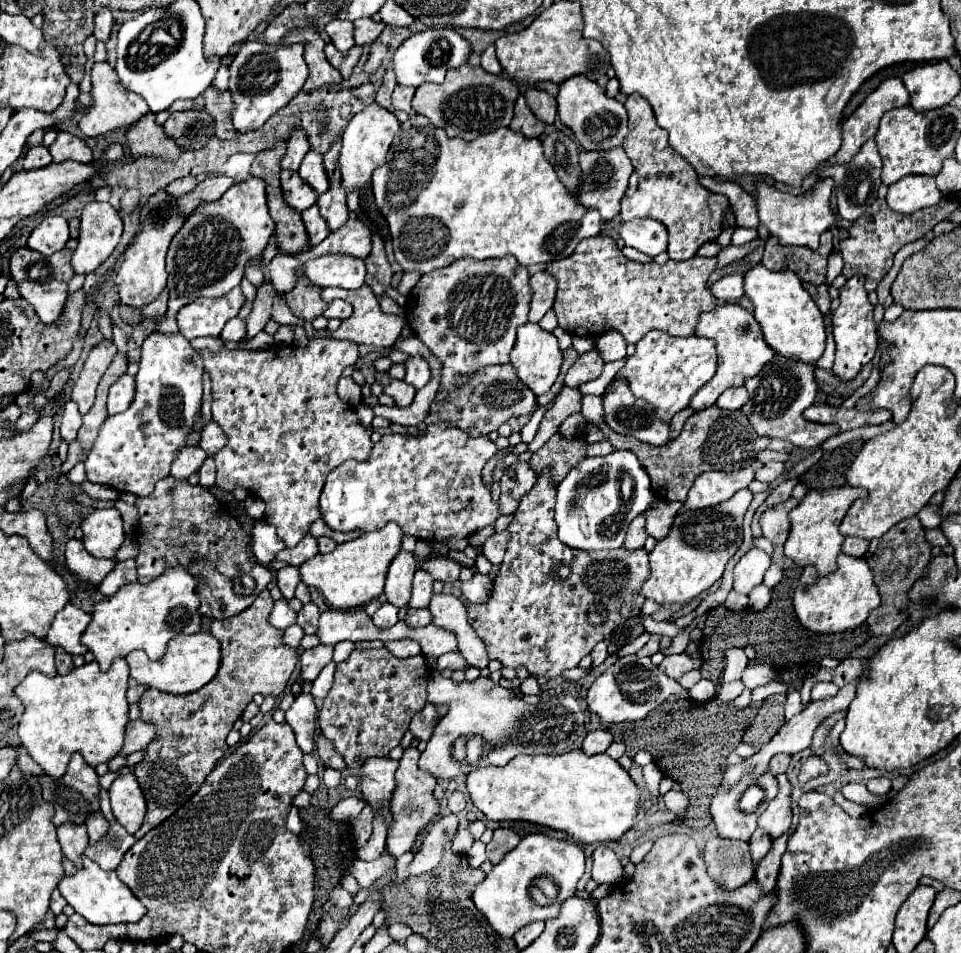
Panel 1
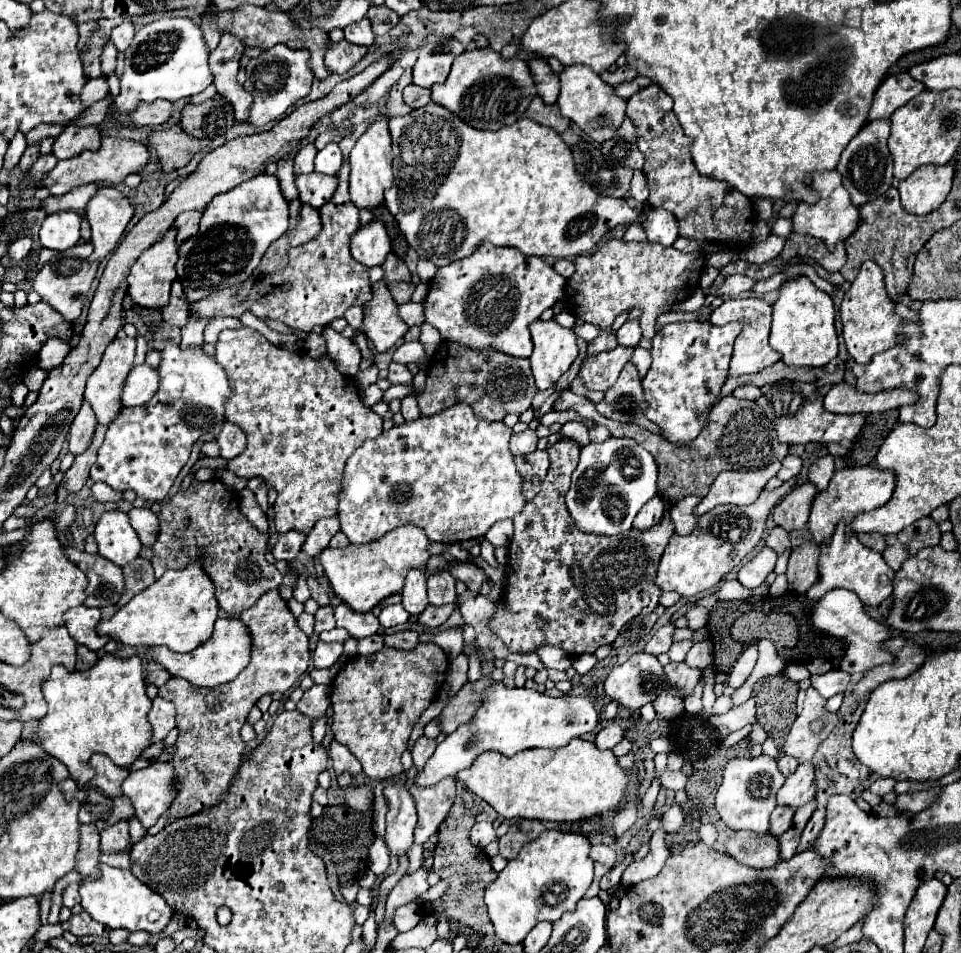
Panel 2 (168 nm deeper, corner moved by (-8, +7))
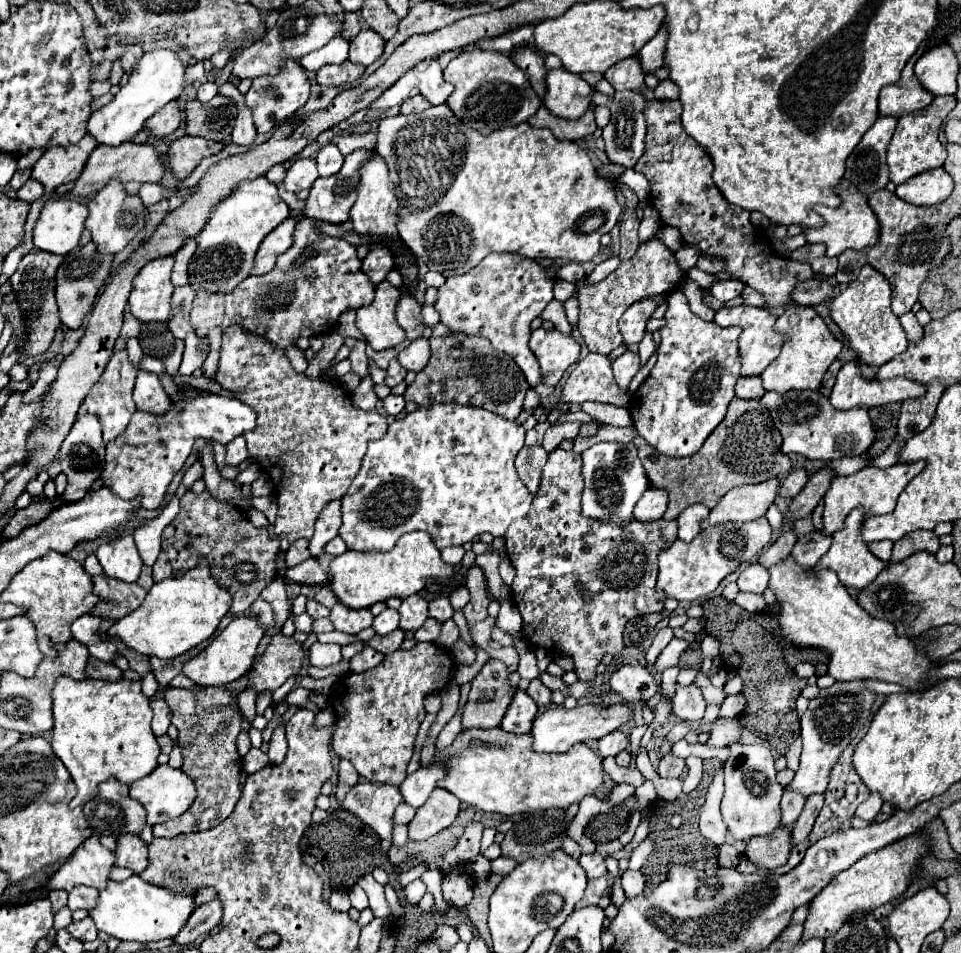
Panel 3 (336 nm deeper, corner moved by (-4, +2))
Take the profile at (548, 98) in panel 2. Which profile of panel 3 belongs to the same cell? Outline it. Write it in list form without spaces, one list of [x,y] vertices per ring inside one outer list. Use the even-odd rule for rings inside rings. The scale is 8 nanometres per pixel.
[[[516,46],[512,60],[516,62],[518,68],[524,70],[526,78],[530,80],[534,92],[544,98],[544,78],[546,78],[546,66],[544,66],[544,56],[538,54],[536,50],[532,50],[530,46]]]

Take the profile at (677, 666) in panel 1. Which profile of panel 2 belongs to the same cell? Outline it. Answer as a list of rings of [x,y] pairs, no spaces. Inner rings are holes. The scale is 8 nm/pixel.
[[[684,661],[682,663],[668,663],[664,667],[664,673],[666,673],[666,679],[670,685],[678,685],[684,695],[690,695],[690,691],[694,689],[694,685],[698,683],[700,679],[700,669],[694,669],[690,665],[686,665]]]

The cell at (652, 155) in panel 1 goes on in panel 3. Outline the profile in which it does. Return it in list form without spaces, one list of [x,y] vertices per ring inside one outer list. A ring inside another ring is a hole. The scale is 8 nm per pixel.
[[[680,100],[648,102],[644,114],[648,122],[646,150],[634,170],[648,178],[650,204],[658,210],[662,224],[678,228],[684,244],[696,246],[700,254],[722,258],[726,262],[726,272],[760,292],[768,308],[790,304],[796,284],[814,276],[812,268],[790,258],[774,258],[774,250],[752,226],[750,212],[726,202],[718,186],[712,182],[714,166],[708,152],[688,138],[680,122]]]

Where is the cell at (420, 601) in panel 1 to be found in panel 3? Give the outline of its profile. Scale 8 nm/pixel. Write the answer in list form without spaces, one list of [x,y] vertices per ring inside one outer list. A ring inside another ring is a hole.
[[[436,598],[430,602],[430,618],[438,620],[438,622],[446,622],[448,618],[452,618],[454,608],[450,606],[448,598]]]

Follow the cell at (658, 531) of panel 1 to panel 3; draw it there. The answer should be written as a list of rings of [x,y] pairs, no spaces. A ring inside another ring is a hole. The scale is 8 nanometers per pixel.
[[[692,504],[688,506],[680,516],[678,516],[678,538],[684,542],[690,542],[698,536],[700,532],[700,522],[704,518],[708,518],[710,508],[708,506],[700,506],[700,504]]]

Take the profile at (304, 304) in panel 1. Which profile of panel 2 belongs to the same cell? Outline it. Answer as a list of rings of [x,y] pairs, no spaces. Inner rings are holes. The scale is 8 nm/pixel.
[[[344,163],[338,173],[338,189],[332,195],[332,199],[320,207],[322,217],[322,233],[320,237],[292,247],[288,251],[288,267],[282,273],[258,277],[252,293],[244,303],[238,303],[236,291],[238,287],[226,287],[222,291],[214,291],[206,299],[200,299],[192,303],[192,309],[200,317],[218,317],[218,315],[230,315],[240,317],[244,311],[252,311],[256,317],[270,317],[276,321],[286,323],[288,327],[310,333],[314,325],[328,325],[332,319],[342,317],[344,311],[350,305],[364,305],[372,299],[370,291],[370,279],[368,279],[368,267],[360,265],[350,255],[350,237],[360,227],[358,207],[352,205],[348,195],[348,173],[350,163]]]

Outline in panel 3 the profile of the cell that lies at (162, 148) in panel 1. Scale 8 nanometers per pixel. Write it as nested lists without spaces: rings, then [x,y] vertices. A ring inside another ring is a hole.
[[[184,136],[180,140],[174,140],[170,146],[170,170],[174,178],[188,178],[204,158],[218,154],[222,148],[224,142],[212,142],[206,138]]]

